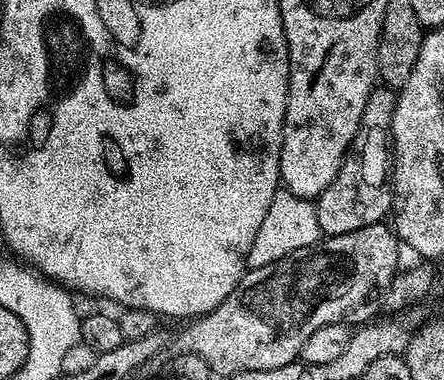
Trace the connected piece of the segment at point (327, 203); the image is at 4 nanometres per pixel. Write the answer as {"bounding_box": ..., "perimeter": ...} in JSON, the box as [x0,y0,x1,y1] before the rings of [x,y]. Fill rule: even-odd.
{"bounding_box":[315,85,397,236],"perimeter":[[[378,85],[362,109],[362,121],[354,141],[348,146],[338,177],[315,200],[318,225],[325,236],[354,233],[366,225],[387,220],[392,209],[390,172],[394,166],[394,152],[390,146],[392,118],[396,108],[397,92],[391,87]]]}

